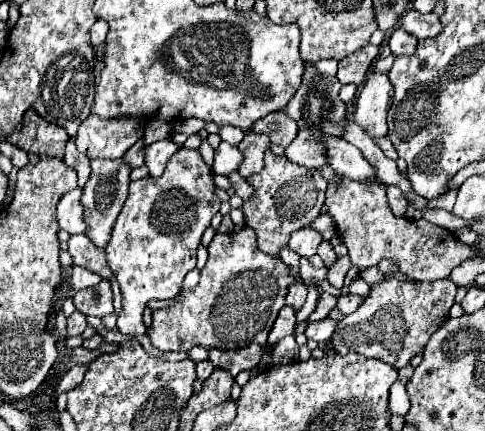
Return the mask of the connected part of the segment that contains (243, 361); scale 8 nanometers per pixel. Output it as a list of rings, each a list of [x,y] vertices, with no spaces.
[[[250,345],[250,347],[244,347],[244,349],[238,349],[238,351],[220,351],[220,349],[212,349],[208,351],[210,353],[210,361],[220,367],[220,369],[226,369],[230,371],[234,377],[240,373],[240,371],[246,371],[246,369],[254,369],[262,355],[268,351],[268,347],[262,347],[262,345]]]

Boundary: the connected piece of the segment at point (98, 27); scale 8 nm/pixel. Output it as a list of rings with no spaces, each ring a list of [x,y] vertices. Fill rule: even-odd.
[[[98,19],[92,25],[92,29],[90,29],[90,43],[92,43],[92,47],[98,47],[100,43],[104,43],[106,33],[108,33],[108,23],[102,21],[102,19]]]

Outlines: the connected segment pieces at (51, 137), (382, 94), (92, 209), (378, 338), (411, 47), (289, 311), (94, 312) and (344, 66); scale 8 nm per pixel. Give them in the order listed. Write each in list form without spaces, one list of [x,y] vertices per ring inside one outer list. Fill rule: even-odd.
[[[29,109],[24,115],[21,129],[12,133],[8,141],[28,153],[64,159],[64,145],[68,141],[68,133],[58,125],[46,123],[34,110]]]
[[[372,71],[362,91],[358,93],[354,111],[354,121],[362,125],[362,129],[366,129],[370,137],[384,137],[388,133],[386,115],[392,105],[392,97],[394,89],[388,79],[388,73]]]
[[[94,159],[92,161],[92,175],[90,181],[84,187],[84,195],[82,195],[82,207],[84,207],[84,221],[90,225],[90,231],[86,233],[96,247],[104,249],[114,221],[128,197],[128,185],[130,185],[130,165],[124,165],[122,159],[114,161],[114,159]]]
[[[384,275],[384,283],[372,285],[372,293],[364,299],[364,303],[352,315],[338,321],[338,329],[332,337],[334,347],[342,355],[356,351],[364,357],[380,359],[394,369],[402,369],[416,353],[424,351],[430,335],[444,325],[454,303],[456,289],[458,287],[450,279],[404,283],[392,275]]]
[[[396,29],[388,41],[388,47],[394,55],[412,55],[416,51],[416,43],[418,39],[412,33],[404,29]]]
[[[284,307],[268,335],[268,343],[274,345],[278,343],[282,337],[286,335],[292,335],[294,333],[294,327],[296,327],[296,309],[294,307]]]
[[[100,281],[92,289],[76,291],[73,296],[73,303],[77,311],[85,315],[102,318],[114,311],[113,293],[108,281]],[[98,291],[98,295],[96,295]]]
[[[366,45],[366,47],[362,47],[362,51],[352,53],[350,57],[344,57],[338,65],[338,75],[336,75],[338,81],[342,85],[364,83],[364,77],[366,77],[368,69],[370,69],[370,65],[378,53],[380,53],[380,49],[376,45]]]

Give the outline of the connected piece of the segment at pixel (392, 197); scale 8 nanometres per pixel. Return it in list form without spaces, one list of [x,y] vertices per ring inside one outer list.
[[[395,185],[387,186],[387,198],[390,208],[396,217],[404,217],[407,201],[402,195],[402,191]]]

